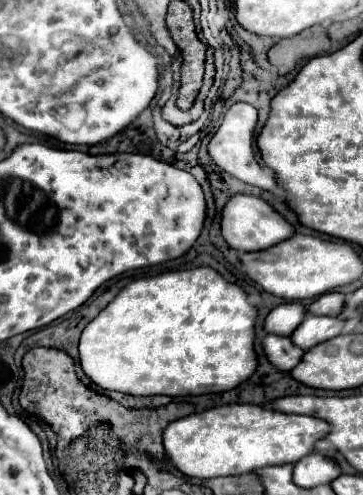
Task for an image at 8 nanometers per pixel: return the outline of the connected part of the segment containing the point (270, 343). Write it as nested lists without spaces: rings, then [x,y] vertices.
[[[269,334],[263,338],[263,350],[267,360],[281,372],[289,372],[295,368],[303,356],[303,350],[297,346],[291,346],[291,338]]]

